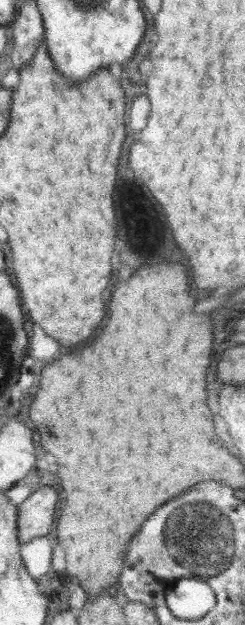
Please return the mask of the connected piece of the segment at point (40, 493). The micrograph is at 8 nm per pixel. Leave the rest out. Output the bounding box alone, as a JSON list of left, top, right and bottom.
[17,479,58,543]

